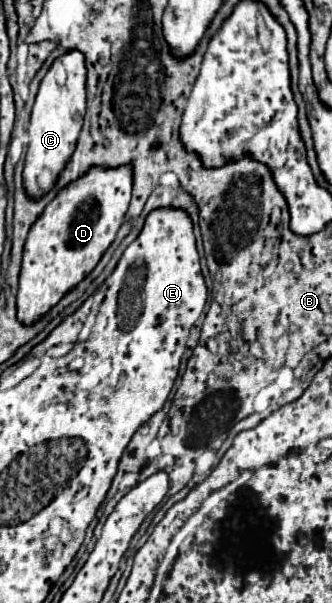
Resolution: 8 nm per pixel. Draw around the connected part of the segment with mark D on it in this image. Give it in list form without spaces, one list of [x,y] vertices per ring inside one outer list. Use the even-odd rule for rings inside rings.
[[[132,164],[118,168],[88,168],[78,180],[64,186],[32,224],[22,258],[18,286],[18,320],[32,324],[44,316],[70,288],[74,288],[98,264],[104,250],[116,238],[132,194]]]

